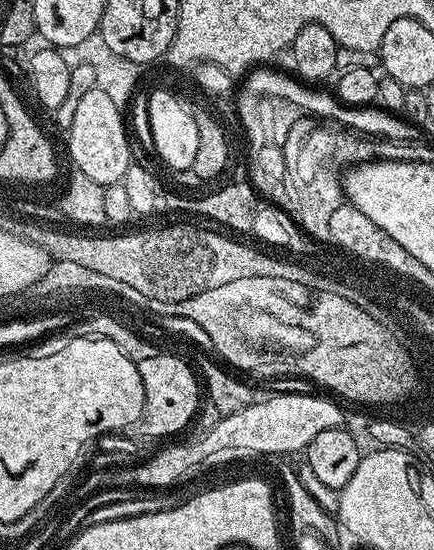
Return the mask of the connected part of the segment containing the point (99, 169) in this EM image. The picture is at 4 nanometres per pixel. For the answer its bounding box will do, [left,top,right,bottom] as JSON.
[66,87,134,188]

